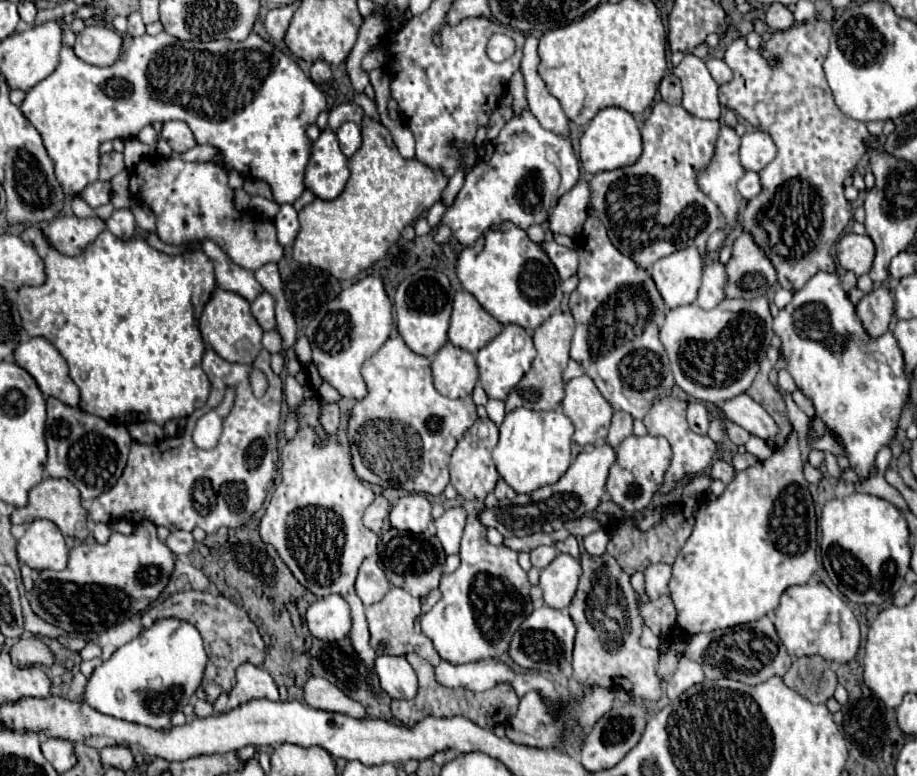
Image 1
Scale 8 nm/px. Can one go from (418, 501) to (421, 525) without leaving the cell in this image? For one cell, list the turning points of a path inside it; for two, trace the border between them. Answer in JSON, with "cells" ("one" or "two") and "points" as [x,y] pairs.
{"cells":"one","points":[[412,515]]}

